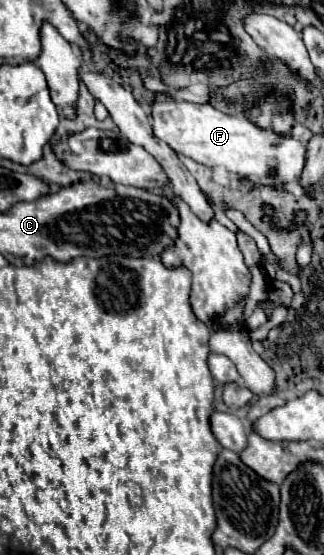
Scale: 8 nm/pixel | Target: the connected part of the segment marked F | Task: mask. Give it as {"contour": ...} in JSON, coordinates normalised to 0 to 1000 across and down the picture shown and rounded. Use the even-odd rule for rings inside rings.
{"contour":[[[525,175],[475,182],[463,189],[463,211],[475,222],[475,243],[488,250],[519,258],[543,276],[574,279],[636,301],[685,297],[716,312],[815,330],[914,330],[926,323],[938,261],[907,247],[864,247],[840,236],[809,236],[759,211],[698,207],[660,196],[648,186],[605,189]]]}

